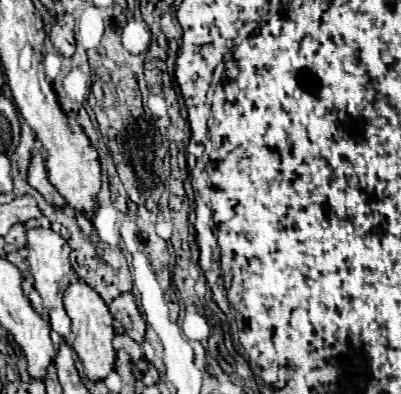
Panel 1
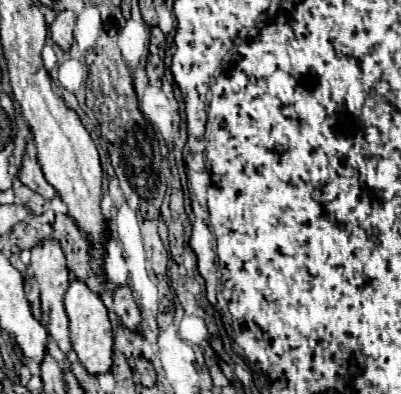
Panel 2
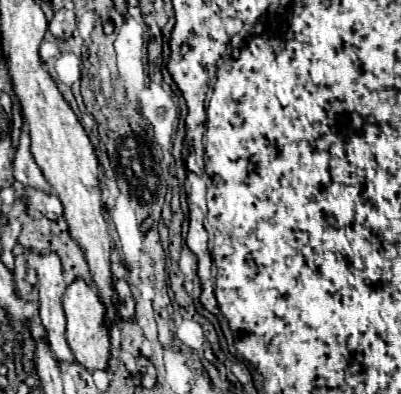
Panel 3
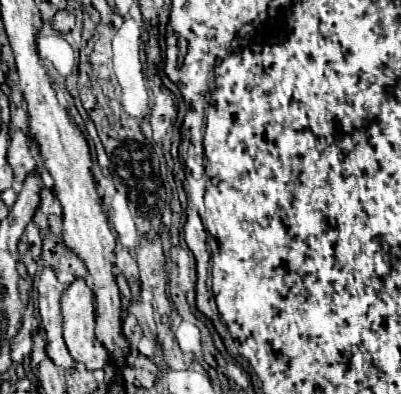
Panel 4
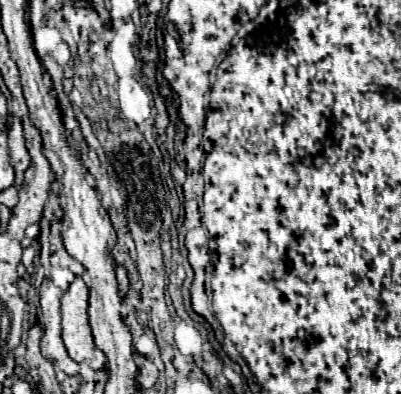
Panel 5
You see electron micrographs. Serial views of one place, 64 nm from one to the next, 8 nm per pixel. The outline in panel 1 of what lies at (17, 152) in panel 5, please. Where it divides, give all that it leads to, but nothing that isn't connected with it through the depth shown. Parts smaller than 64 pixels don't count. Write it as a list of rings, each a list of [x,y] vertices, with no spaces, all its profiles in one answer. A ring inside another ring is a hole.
[[[36,154],[36,156],[32,158],[32,162],[30,162],[28,184],[34,186],[34,188],[36,188],[36,190],[46,198],[48,204],[52,204],[52,206],[56,206],[56,208],[64,208],[66,200],[64,200],[64,196],[62,196],[62,194],[52,186],[52,182],[48,180],[46,164],[44,164],[44,160],[42,160],[38,154]]]

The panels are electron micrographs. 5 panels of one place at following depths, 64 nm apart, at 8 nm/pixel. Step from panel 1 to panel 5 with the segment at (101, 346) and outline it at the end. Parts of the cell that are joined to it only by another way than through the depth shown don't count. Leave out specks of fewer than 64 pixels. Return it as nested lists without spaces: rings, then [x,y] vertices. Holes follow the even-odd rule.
[[[76,278],[62,296],[62,338],[72,360],[86,362],[92,370],[106,366],[106,356],[94,344],[88,324],[88,286]]]

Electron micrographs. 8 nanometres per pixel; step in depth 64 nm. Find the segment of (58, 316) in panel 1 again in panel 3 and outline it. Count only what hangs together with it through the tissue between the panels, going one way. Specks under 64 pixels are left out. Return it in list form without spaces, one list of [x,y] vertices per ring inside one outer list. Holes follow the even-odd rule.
[[[56,252],[32,254],[30,266],[38,274],[40,290],[40,318],[46,328],[46,340],[58,360],[74,362],[74,354],[66,342],[66,318],[62,310],[62,294],[66,282],[62,276],[62,262]]]

